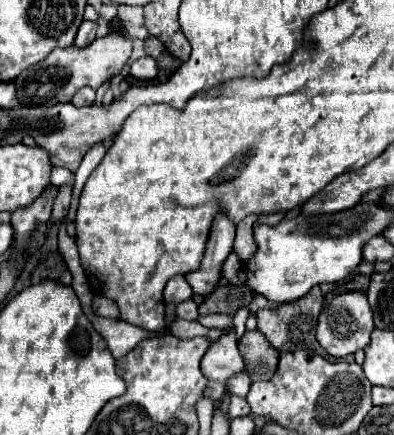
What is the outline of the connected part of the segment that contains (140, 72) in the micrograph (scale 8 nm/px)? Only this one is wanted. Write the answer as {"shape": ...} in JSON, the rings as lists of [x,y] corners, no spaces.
{"shape":[[[142,56],[130,64],[130,74],[136,78],[154,78],[158,74],[158,66],[150,56]]]}

